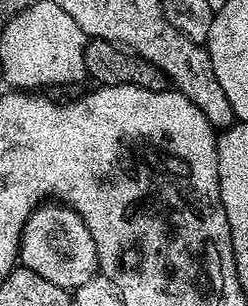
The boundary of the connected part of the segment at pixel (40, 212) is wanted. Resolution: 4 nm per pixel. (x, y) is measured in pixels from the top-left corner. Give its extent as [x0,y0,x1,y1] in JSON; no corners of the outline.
[18,201,99,289]

